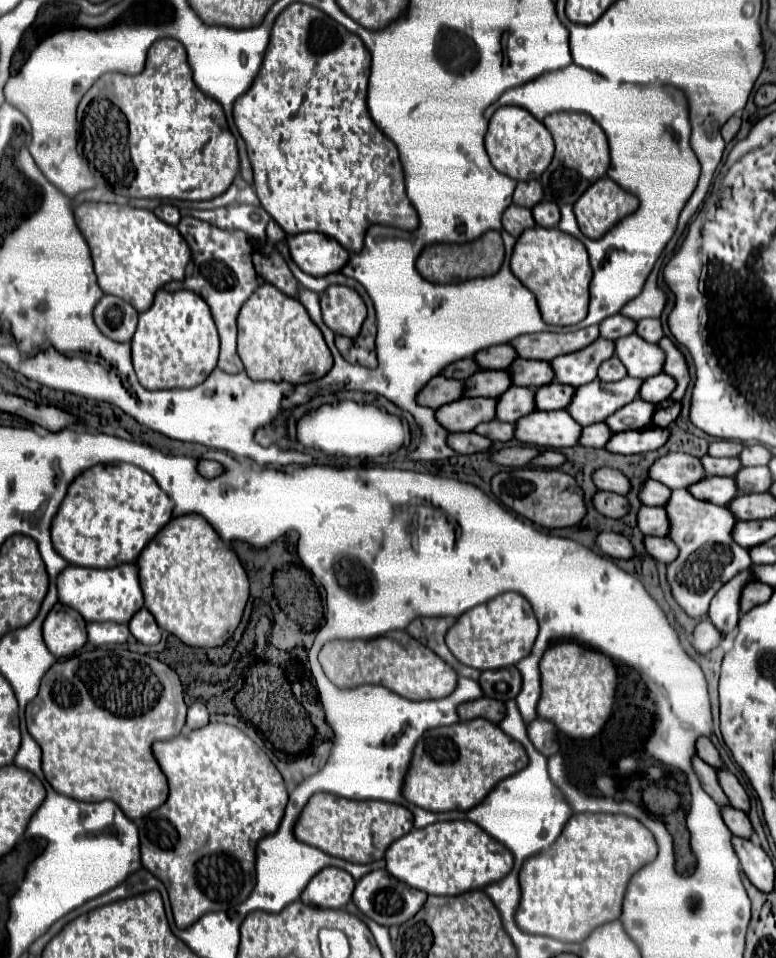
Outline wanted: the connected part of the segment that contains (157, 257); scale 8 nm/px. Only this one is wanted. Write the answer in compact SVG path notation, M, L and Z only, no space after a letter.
M83 202L75 206L75 222L91 248L101 290L133 304L137 312L151 308L153 296L161 286L171 280L185 278L185 270L191 260L189 244L175 226L165 224L151 210Z

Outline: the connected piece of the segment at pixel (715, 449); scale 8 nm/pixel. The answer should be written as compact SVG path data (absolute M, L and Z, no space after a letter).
M717 440L709 446L709 456L739 456L743 444L731 440Z

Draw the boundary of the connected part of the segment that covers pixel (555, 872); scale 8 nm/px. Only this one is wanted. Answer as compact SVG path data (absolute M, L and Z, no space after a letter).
M573 814L561 836L543 852L527 858L521 868L521 904L515 914L519 928L527 934L541 934L561 942L585 940L597 926L621 916L621 904L631 876L653 862L657 852L655 836L637 818L625 814Z

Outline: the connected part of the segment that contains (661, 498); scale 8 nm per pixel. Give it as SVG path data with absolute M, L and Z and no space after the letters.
M647 480L639 494L639 498L645 506L665 506L669 496L671 496L671 490L655 480Z

